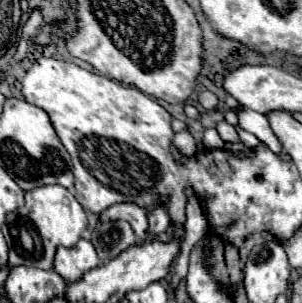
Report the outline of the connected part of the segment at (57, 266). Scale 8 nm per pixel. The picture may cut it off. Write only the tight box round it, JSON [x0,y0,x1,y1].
[53,239,101,283]

